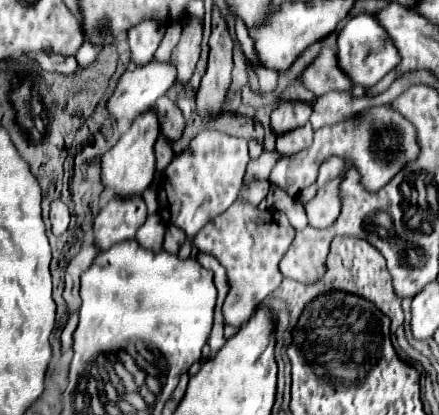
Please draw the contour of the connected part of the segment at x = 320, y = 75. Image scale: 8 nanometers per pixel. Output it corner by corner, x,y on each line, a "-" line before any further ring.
332,47
320,49
320,55
302,71
300,85
318,97
328,91
352,89
350,79
342,71
338,71
336,51

